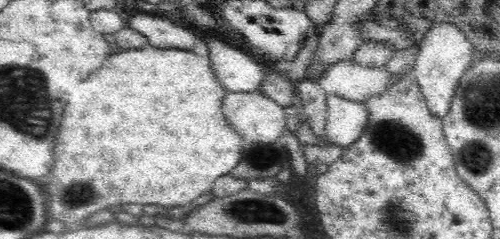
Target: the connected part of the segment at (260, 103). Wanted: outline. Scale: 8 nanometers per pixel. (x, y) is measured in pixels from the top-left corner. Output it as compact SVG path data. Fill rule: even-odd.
M227 92L223 114L247 142L275 143L287 128L285 108L259 92Z

